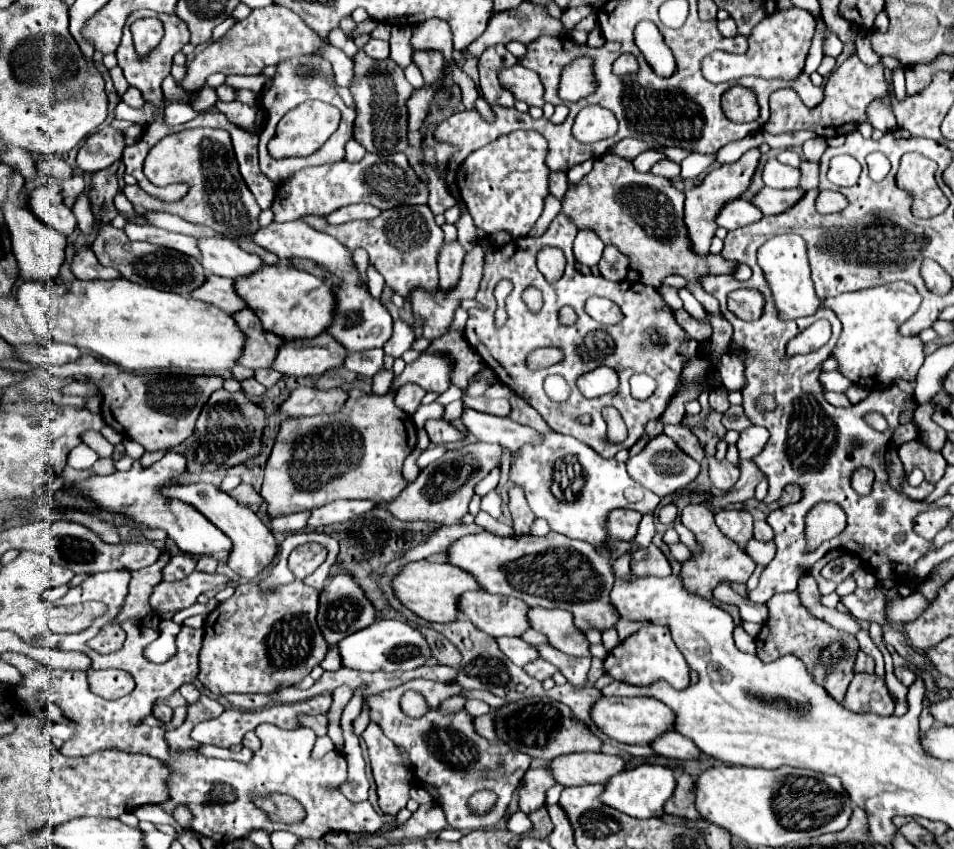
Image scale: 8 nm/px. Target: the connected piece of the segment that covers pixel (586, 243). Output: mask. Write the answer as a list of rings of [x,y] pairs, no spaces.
[[[583,229],[577,233],[575,237],[573,251],[575,251],[575,257],[577,257],[578,263],[583,263],[587,267],[591,265],[597,265],[599,259],[601,259],[601,253],[603,253],[603,241],[595,235],[595,231],[591,229]]]

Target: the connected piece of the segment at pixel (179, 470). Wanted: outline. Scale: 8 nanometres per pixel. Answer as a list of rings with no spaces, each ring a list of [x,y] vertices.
[[[167,451],[161,461],[153,463],[151,467],[141,467],[141,463],[135,459],[133,467],[129,471],[115,471],[113,475],[91,475],[85,481],[77,481],[71,485],[71,491],[77,491],[91,501],[95,501],[101,509],[113,511],[113,513],[125,513],[133,521],[143,523],[145,527],[153,529],[165,529],[167,535],[179,545],[179,549],[187,555],[209,555],[217,561],[227,563],[231,553],[231,539],[217,529],[209,519],[205,519],[195,507],[189,507],[183,501],[167,499],[159,491],[171,483],[171,479],[185,475],[185,457]]]

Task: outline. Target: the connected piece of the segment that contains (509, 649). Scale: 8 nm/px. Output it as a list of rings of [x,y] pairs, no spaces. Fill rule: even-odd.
[[[499,637],[497,641],[499,641],[501,651],[503,651],[515,665],[519,665],[519,667],[525,667],[527,663],[531,663],[531,661],[535,661],[535,659],[541,657],[539,651],[537,651],[537,647],[525,643],[525,641],[519,639],[519,637]]]

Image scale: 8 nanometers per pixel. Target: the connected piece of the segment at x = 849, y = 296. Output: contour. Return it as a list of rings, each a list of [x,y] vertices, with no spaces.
[[[895,281],[881,287],[859,289],[851,293],[841,293],[825,301],[843,325],[841,337],[833,349],[833,359],[837,361],[837,371],[843,373],[853,385],[865,389],[887,389],[897,379],[915,383],[917,371],[925,361],[923,341],[919,337],[903,337],[899,327],[915,315],[921,305],[921,295],[911,283]]]

